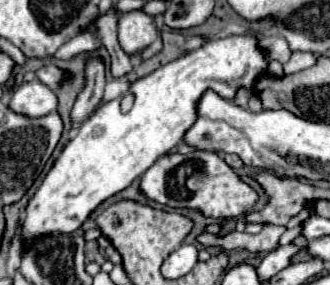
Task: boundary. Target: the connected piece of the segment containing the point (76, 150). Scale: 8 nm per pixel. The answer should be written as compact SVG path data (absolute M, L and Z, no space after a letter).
M227 36L227 38L219 38L219 40L207 40L197 50L193 50L193 52L161 66L159 70L151 72L149 76L133 82L127 90L127 94L131 94L135 98L129 112L121 110L123 96L99 106L91 114L91 118L87 118L83 122L79 134L69 140L69 144L63 148L63 152L59 154L59 158L51 166L51 170L47 172L39 190L27 202L25 218L21 224L23 246L31 248L43 236L71 234L77 228L81 228L81 224L91 216L91 212L95 212L105 200L109 200L117 192L131 186L133 180L137 180L147 168L151 168L155 164L157 158L167 154L183 138L183 134L195 122L195 114L197 114L195 106L205 90L215 90L219 96L233 100L237 88L241 88L241 86L253 88L253 82L265 70L267 70L267 62L265 62L263 52L257 46L255 36Z

